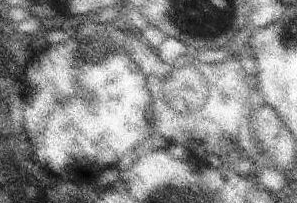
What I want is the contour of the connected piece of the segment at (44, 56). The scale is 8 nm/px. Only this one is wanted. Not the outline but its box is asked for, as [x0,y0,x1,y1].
[18,24,156,186]

